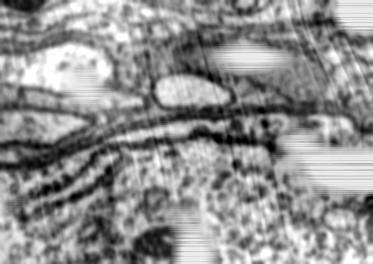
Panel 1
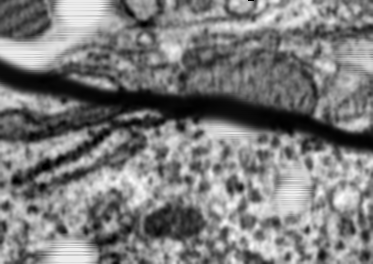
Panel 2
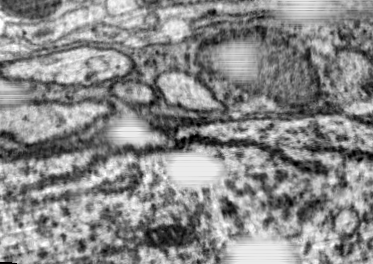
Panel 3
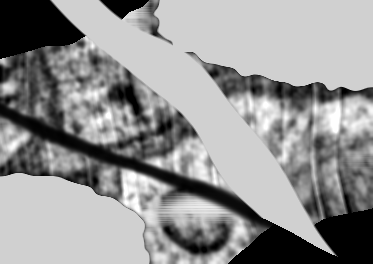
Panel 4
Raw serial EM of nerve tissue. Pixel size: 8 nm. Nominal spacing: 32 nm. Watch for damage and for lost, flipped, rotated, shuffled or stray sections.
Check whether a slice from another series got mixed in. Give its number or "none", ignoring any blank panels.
4

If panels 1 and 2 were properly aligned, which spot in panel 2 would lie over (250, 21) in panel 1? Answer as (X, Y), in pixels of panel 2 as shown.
(247, 26)

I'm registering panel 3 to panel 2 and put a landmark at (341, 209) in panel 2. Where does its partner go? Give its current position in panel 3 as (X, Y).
(339, 232)

